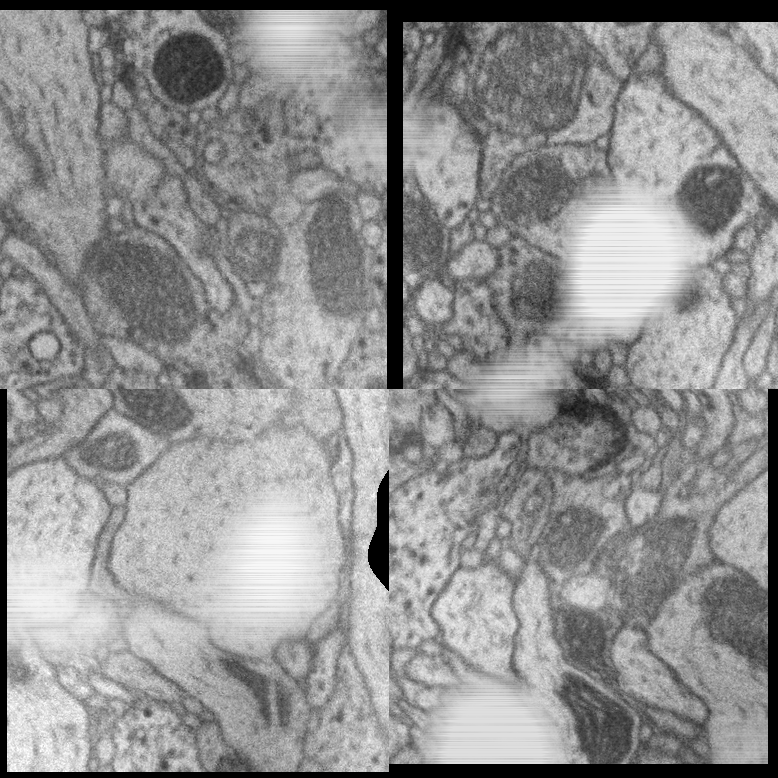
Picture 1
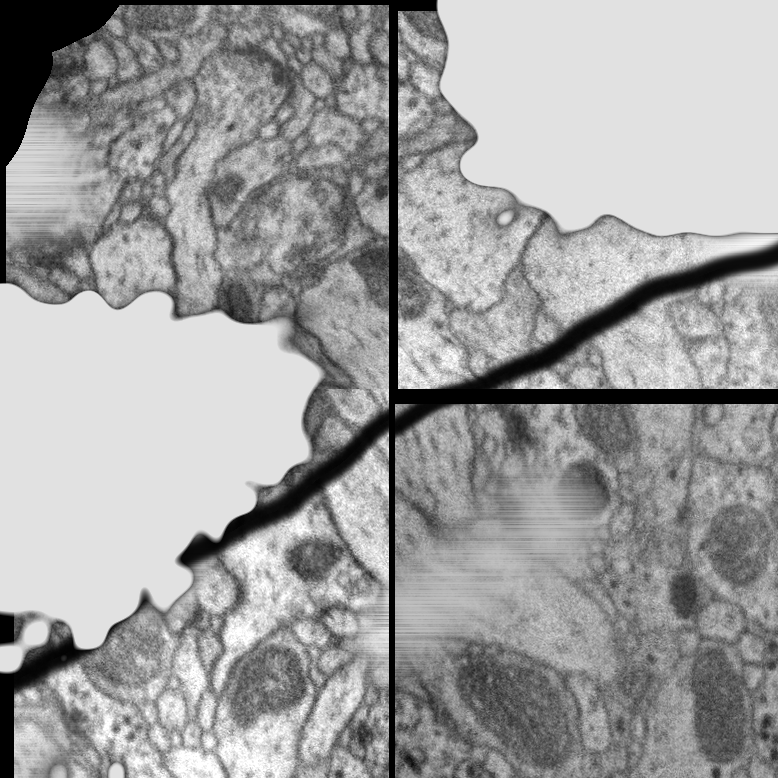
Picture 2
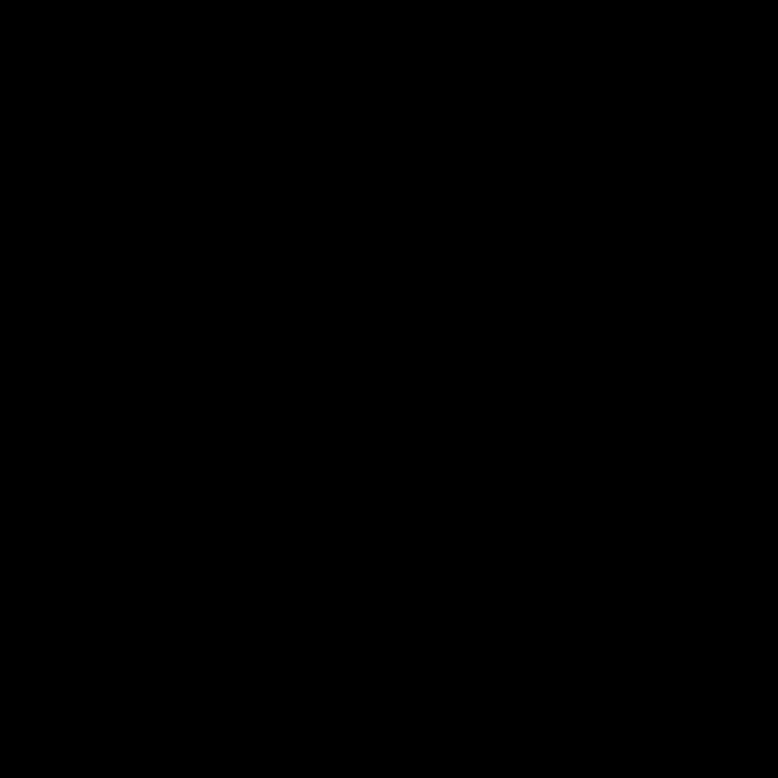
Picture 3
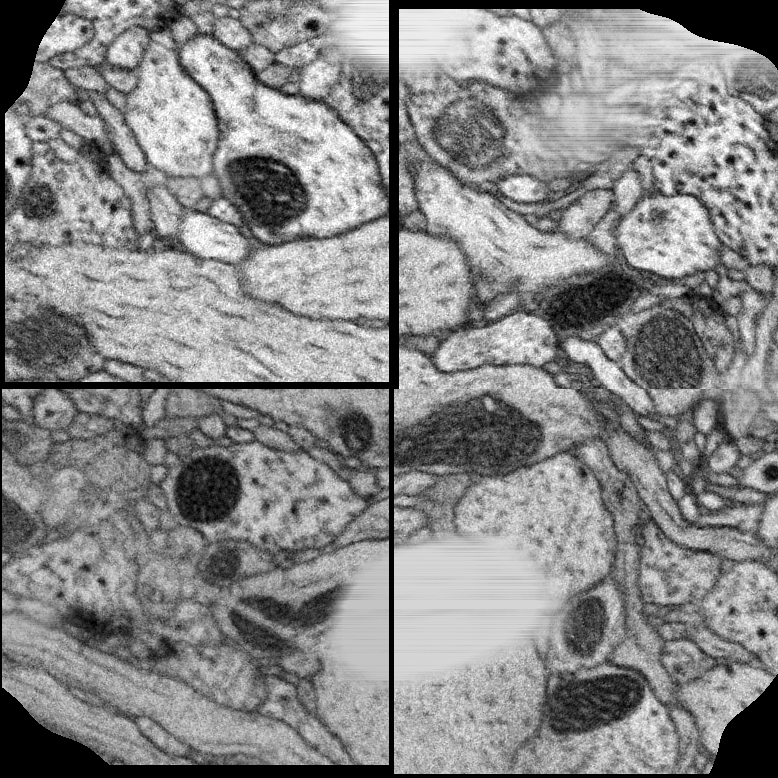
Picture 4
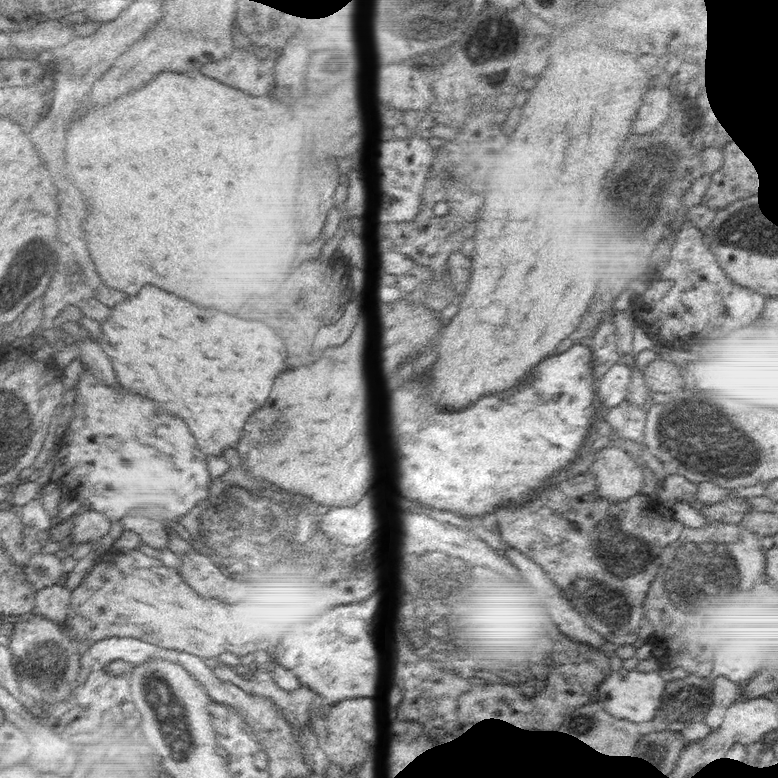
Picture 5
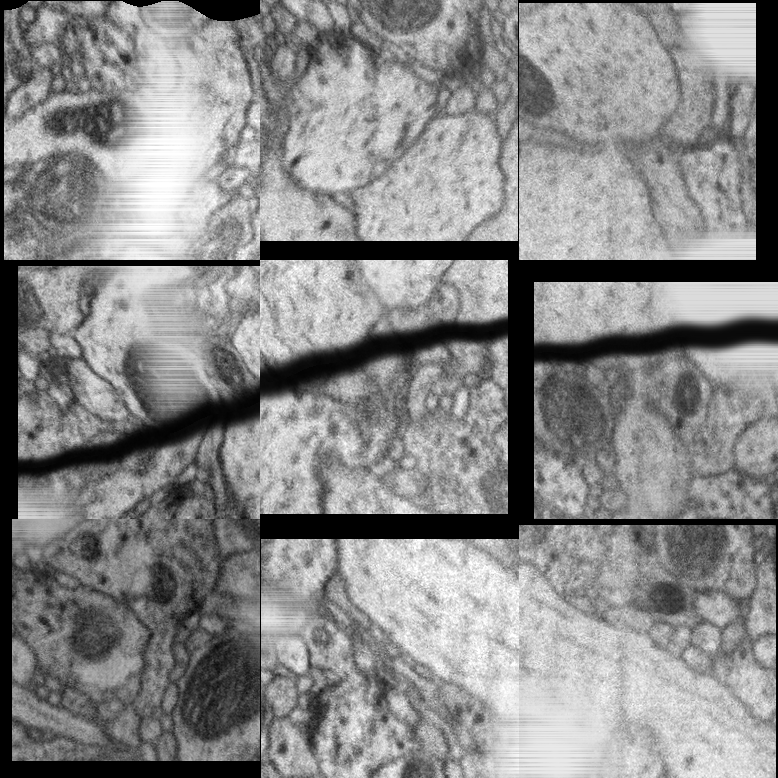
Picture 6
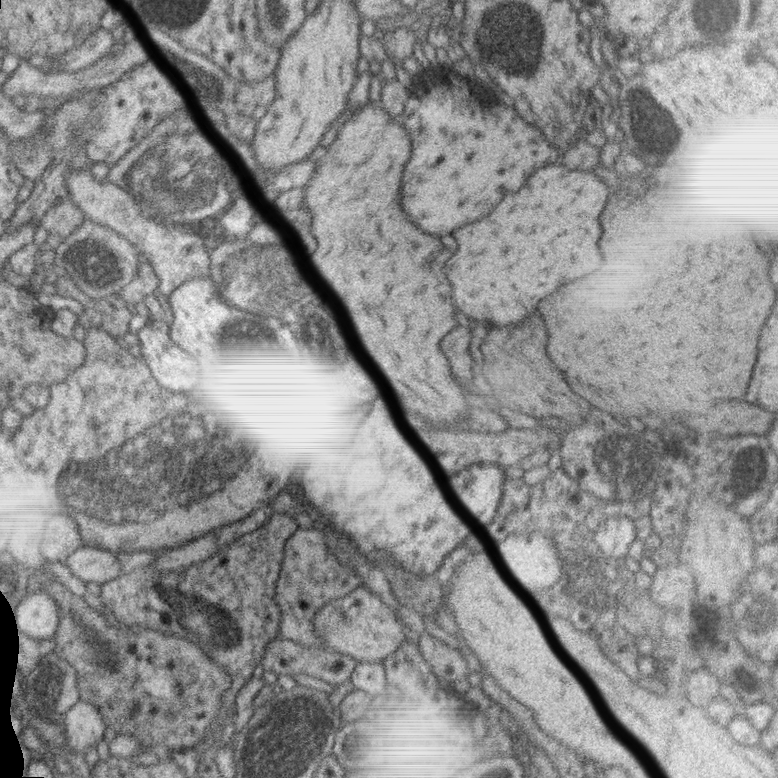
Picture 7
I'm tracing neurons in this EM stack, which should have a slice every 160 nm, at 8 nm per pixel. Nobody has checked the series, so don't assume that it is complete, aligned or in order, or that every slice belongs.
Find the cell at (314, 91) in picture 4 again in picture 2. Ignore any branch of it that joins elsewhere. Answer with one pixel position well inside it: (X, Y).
(218, 591)

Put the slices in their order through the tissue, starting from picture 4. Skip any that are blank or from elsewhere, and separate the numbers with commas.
4, 1, 2, 5, 6, 7

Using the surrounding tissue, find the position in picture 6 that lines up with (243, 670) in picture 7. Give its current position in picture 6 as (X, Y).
(178, 621)

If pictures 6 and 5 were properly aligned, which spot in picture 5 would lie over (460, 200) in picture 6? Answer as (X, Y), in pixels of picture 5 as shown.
(183, 321)

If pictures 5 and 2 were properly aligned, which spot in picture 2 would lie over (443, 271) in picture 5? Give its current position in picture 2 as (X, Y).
(478, 499)

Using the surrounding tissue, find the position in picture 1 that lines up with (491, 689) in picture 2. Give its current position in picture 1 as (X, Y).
(112, 267)

